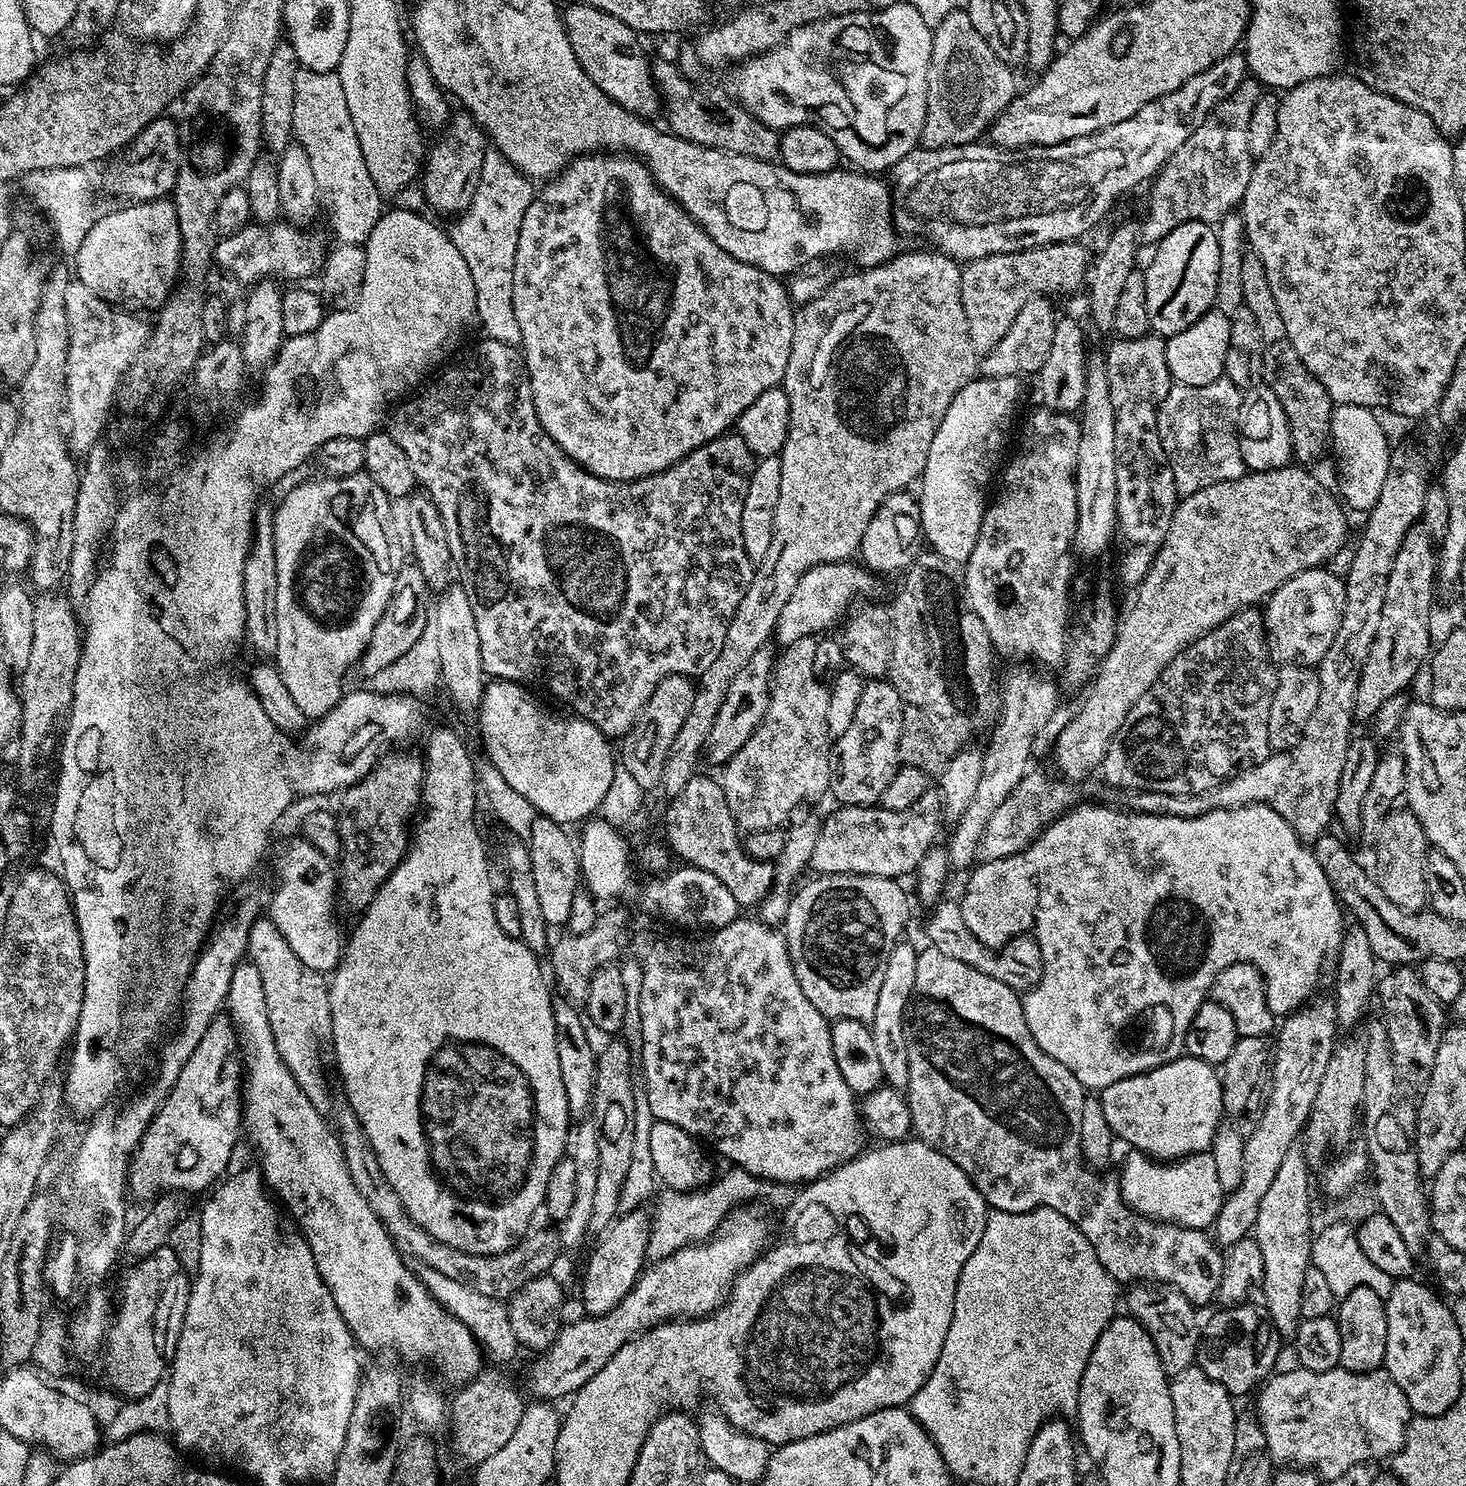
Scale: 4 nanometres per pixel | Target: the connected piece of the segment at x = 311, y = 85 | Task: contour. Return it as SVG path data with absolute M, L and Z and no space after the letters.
M300 68L295 75L293 137L308 154L321 195L328 198L336 240L364 244L384 213L381 196L362 156L339 73Z

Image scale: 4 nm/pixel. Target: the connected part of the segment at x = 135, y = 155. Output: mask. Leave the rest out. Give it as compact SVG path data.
M167 115L152 120L132 139L131 144L115 158L107 161L104 184L112 196L121 196L124 202L163 200L176 188L180 164L184 161L182 132Z

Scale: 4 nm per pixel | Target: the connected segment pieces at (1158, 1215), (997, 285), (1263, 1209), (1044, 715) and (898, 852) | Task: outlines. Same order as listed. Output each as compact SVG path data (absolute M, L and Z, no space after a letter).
M1133 1151L1124 1160L1124 1169L1118 1175L1120 1193L1128 1207L1149 1220L1166 1220L1184 1228L1211 1229L1222 1210L1225 1193L1214 1167L1211 1151L1195 1152L1181 1160L1161 1162L1142 1152Z
M1065 242L1045 244L1043 248L1025 248L1023 252L999 252L996 256L967 261L961 267L962 310L966 310L966 326L970 330L970 342L977 354L987 354L994 346L998 346L998 342L1002 342L1006 330L1010 330L1010 322L1018 318L1018 310L1026 306L1031 296L1052 294L1048 292L1076 292L1079 288L1081 291L1090 272L1090 254L1088 258L1088 252L1082 245L1080 242Z
M1303 1147L1291 1148L1286 1154L1278 1169L1278 1175L1274 1177L1274 1182L1270 1185L1268 1193L1262 1198L1259 1205L1257 1222L1254 1229L1254 1238L1258 1242L1258 1250L1262 1254L1262 1266L1264 1267L1264 1297L1262 1303L1270 1314L1272 1325L1281 1337L1295 1337L1300 1325L1302 1314L1302 1282L1306 1279L1306 1270L1312 1267L1312 1192L1308 1189L1308 1171L1310 1165L1304 1157Z
M1016 672L1002 688L1002 705L1000 717L991 729L992 737L988 740L988 748L983 749L982 778L978 778L978 786L970 806L966 806L966 814L955 821L952 837L946 840L948 863L953 869L971 869L980 856L982 834L986 830L986 822L990 822L994 810L1010 798L1010 790L1022 782L1029 772L1028 759L1032 756L1032 743L1036 735L1047 726L1056 712L1056 684L1048 676L1040 672Z
M930 790L914 802L906 810L886 810L879 806L865 806L863 804L850 804L840 806L827 817L823 817L818 834L818 842L814 846L811 871L825 876L835 876L841 872L849 872L851 876L891 876L904 878L904 875L915 873L917 866L926 855L932 844L937 843L942 825L942 805L940 793Z

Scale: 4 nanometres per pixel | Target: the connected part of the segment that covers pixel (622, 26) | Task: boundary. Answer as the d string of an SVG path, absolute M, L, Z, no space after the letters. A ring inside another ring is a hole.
M576 2L562 12L564 29L570 38L574 58L586 70L590 82L602 90L618 106L635 116L652 118L656 111L661 111L662 97L652 76L653 61L648 60L641 33L635 32L626 22L614 18L597 8Z

